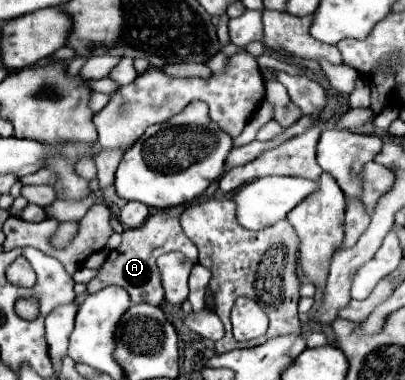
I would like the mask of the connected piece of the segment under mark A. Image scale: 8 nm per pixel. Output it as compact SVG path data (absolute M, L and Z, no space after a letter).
M191 201L183 207L169 207L165 211L159 211L155 215L151 215L141 227L137 229L125 229L123 231L123 243L109 253L107 261L103 263L103 267L99 269L99 273L87 283L87 291L95 293L107 285L121 285L133 303L153 303L159 305L163 301L163 287L161 283L161 275L159 275L159 267L157 267L157 257L163 253L171 253L171 251L179 251L183 253L187 259L191 259L193 263L197 263L197 247L185 237L181 225L179 225L179 217L181 213L195 205L197 201Z

